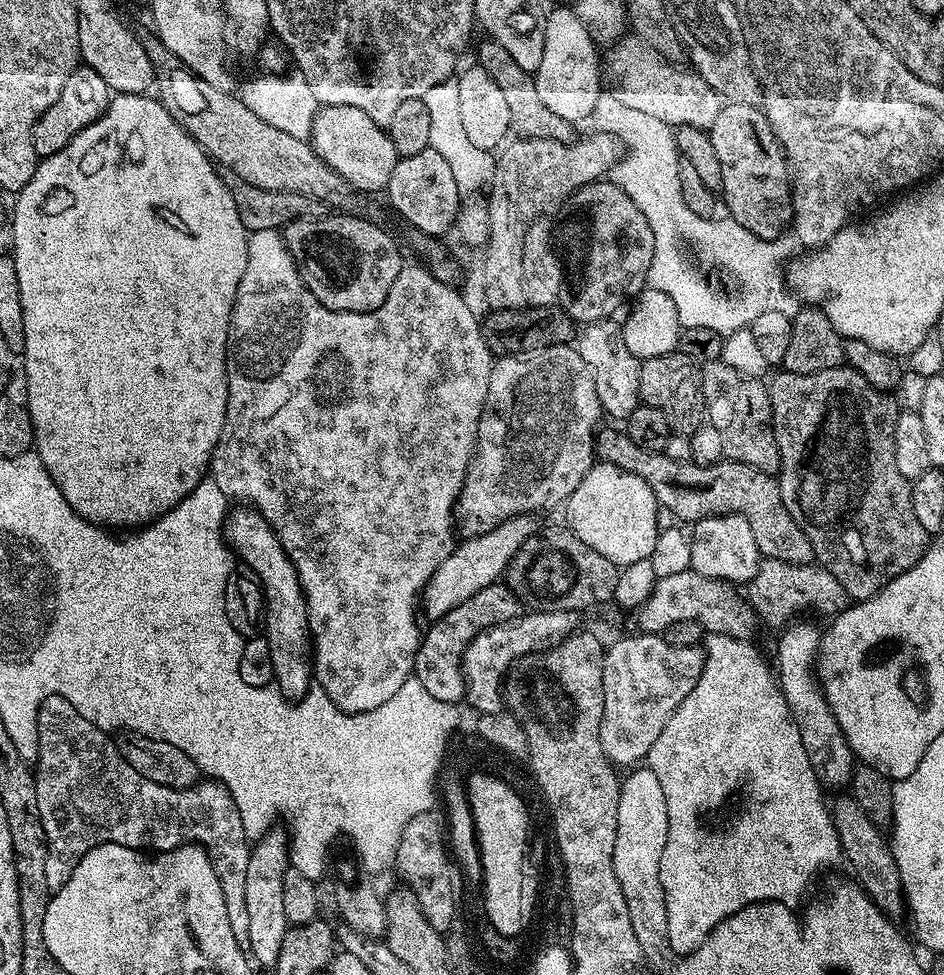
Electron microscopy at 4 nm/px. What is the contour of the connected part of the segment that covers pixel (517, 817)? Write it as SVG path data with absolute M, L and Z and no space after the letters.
M476 772L467 777L466 789L473 826L482 841L484 868L488 868L488 912L496 920L500 932L516 932L524 916L524 893L526 877L520 865L522 835L530 830L528 808L524 800L504 780L488 772Z

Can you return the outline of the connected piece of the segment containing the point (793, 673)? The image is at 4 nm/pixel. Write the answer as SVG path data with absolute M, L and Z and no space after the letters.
M800 622L789 623L779 633L780 645L776 648L777 665L775 664L778 669L778 687L784 693L794 722L802 734L806 758L810 758L813 766L820 767L818 775L827 787L829 784L830 787L836 788L832 790L844 790L852 783L854 757L846 742L846 734L842 734L842 726L828 704L828 697L825 696L823 688L820 687L818 657L822 632L812 624L796 623Z

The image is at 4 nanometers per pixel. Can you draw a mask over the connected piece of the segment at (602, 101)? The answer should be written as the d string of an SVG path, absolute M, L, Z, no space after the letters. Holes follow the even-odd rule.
M602 94L598 98L593 117L599 131L609 132L622 142L624 153L613 166L610 179L613 184L626 190L626 194L630 194L634 206L646 214L646 222L650 222L654 230L654 258L648 271L647 287L657 288L674 302L681 329L706 326L708 330L727 334L749 327L754 318L758 318L758 314L766 314L766 310L789 314L797 311L798 301L786 287L784 267L789 256L787 246L780 244L784 242L763 240L750 234L750 230L746 230L746 226L737 220L699 216L690 210L690 206L686 206L682 198L682 182L678 182L678 162L682 157L676 148L673 125L622 106L622 102L610 94ZM680 239L700 244L701 250L714 263L733 272L737 282L744 284L740 293L737 296L723 296L715 292L684 257Z

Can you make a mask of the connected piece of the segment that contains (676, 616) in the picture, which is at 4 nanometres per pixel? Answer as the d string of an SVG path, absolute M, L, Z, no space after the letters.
M691 570L682 574L670 574L670 578L657 580L653 592L635 613L640 623L639 631L644 634L660 634L674 622L698 622L705 633L721 632L739 640L752 640L755 637L758 617L756 609L747 599L739 596L733 585L710 576L703 576Z

